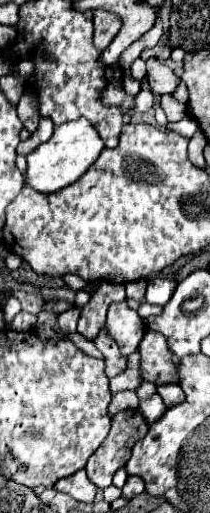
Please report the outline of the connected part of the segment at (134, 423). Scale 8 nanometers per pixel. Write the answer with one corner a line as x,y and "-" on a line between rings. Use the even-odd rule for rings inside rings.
125,409
117,413
111,421
111,431
101,447
87,461
87,475
99,487
111,485
117,469
129,461
129,453
137,441
141,441
149,431
149,423
139,409

